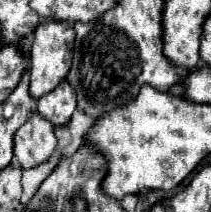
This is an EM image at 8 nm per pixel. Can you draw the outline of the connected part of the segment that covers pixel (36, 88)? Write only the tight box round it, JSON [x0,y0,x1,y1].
[29,21,75,99]

